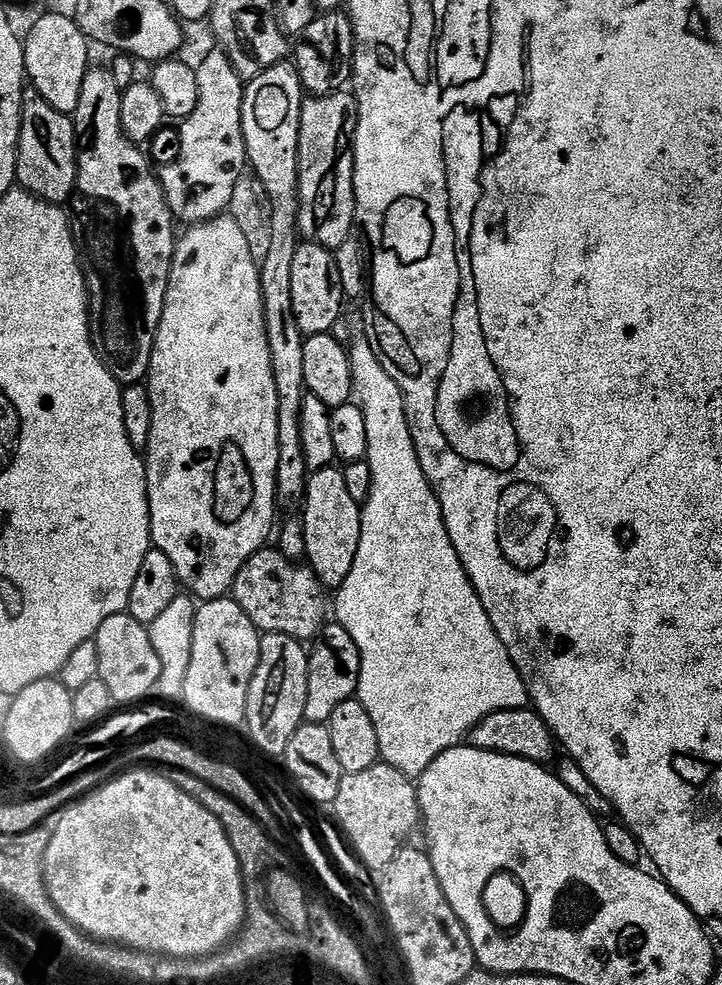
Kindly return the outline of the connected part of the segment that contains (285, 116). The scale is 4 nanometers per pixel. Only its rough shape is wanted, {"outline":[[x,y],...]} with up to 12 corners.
{"outline":[[295,63],[247,81],[242,134],[268,195],[259,261],[278,390],[277,497],[303,497],[306,338],[290,274],[300,218]]}

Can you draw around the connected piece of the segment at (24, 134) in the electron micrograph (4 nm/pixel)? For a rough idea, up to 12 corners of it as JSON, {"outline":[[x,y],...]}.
{"outline":[[25,87],[16,184],[52,204],[76,190],[73,117]]}

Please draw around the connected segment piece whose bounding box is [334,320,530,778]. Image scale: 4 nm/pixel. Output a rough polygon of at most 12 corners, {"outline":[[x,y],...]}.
{"outline":[[350,321],[372,485],[334,620],[381,761],[419,778],[529,707]]}

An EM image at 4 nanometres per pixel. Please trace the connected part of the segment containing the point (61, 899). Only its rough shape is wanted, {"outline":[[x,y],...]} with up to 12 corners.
{"outline":[[167,775],[59,813],[54,906],[113,946],[194,960],[248,914],[238,854]]}

